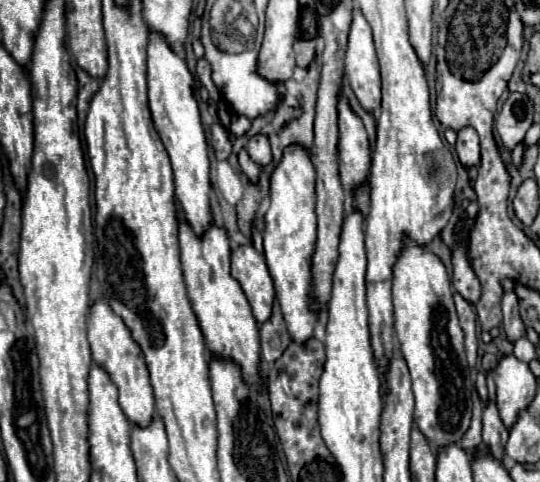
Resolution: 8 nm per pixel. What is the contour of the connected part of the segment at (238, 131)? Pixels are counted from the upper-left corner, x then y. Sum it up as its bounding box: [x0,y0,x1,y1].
[231,115,251,137]

